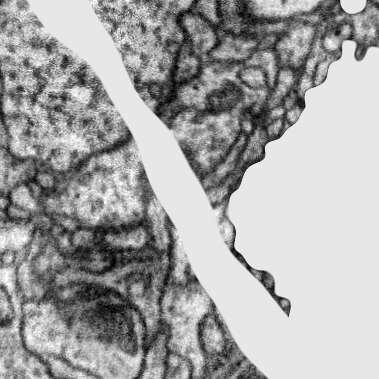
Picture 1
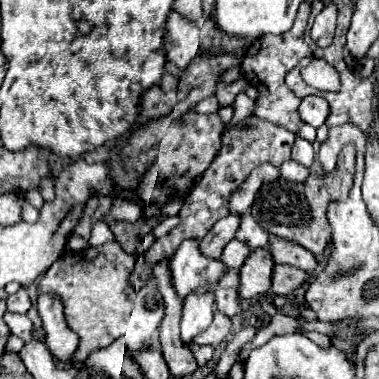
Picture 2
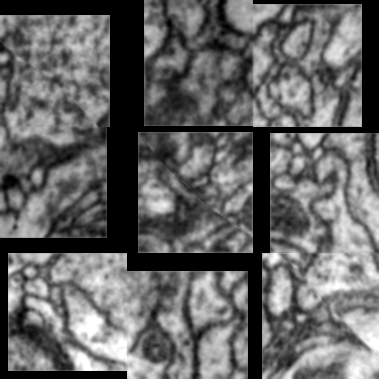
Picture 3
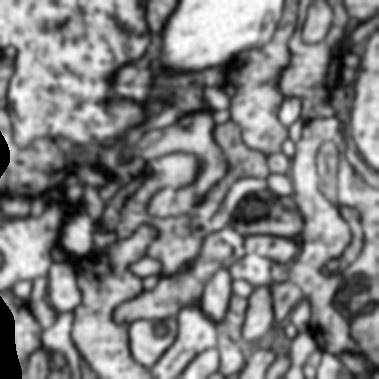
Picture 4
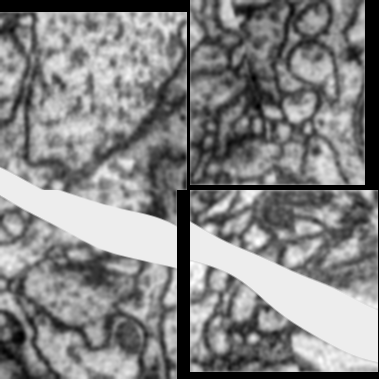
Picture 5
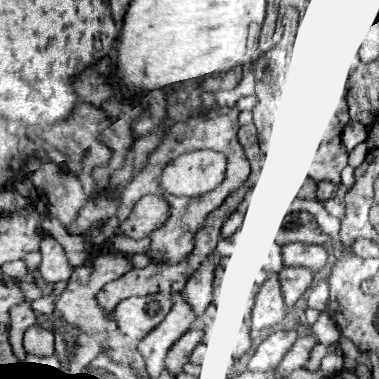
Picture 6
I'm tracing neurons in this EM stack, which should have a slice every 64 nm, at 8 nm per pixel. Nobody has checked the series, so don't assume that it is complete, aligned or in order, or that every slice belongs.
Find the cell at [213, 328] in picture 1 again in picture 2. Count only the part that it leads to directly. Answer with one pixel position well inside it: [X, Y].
[227, 292]

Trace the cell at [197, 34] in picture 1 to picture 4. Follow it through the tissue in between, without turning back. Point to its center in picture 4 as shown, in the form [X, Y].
[162, 1]

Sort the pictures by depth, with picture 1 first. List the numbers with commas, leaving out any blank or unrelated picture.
1, 5, 3, 2, 4, 6

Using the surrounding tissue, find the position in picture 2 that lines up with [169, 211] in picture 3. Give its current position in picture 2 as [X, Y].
[133, 222]

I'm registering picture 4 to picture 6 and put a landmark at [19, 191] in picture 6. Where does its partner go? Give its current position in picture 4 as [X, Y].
[30, 210]

